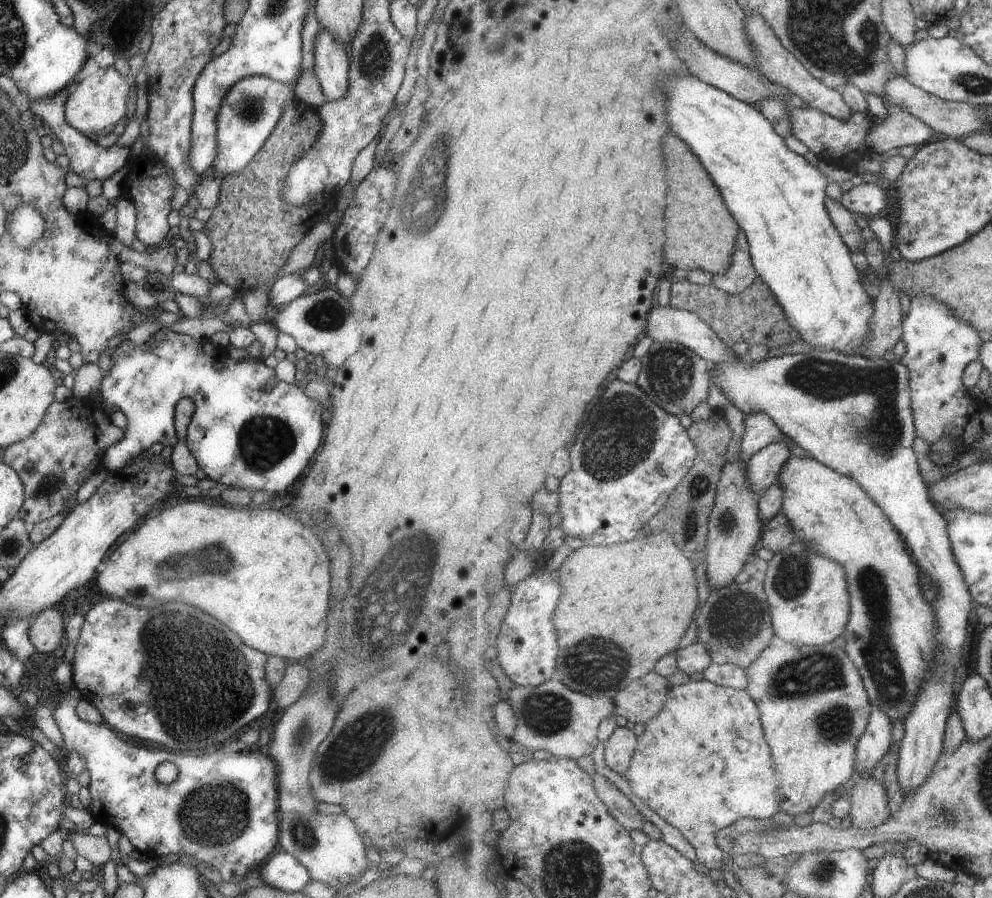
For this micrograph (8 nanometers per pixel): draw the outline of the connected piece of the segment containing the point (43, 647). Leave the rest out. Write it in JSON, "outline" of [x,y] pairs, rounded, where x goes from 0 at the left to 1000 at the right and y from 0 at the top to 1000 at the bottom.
{"outline":[[[40,679],[30,690],[28,709],[37,726],[47,728],[57,722],[65,709],[64,690],[57,679]]]}

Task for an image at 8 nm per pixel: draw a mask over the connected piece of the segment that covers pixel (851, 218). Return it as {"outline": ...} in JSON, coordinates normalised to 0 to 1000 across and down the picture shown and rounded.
{"outline":[[[834,219],[834,234],[837,236],[838,245],[845,254],[846,261],[849,263],[850,269],[857,275],[857,278],[867,278],[871,281],[872,269],[868,265],[868,256],[862,247],[863,239],[854,234],[847,224]]]}

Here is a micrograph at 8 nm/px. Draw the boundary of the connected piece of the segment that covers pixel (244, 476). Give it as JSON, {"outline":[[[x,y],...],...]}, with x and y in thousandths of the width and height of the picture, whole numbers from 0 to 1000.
{"outline":[[[168,364],[155,370],[145,382],[136,384],[130,378],[125,376],[117,381],[108,393],[113,401],[112,410],[104,415],[103,422],[101,423],[101,431],[99,432],[99,440],[102,445],[108,450],[113,450],[122,458],[127,465],[127,474],[123,479],[124,486],[120,492],[114,492],[113,497],[110,498],[105,509],[103,510],[103,520],[107,524],[115,524],[124,521],[129,518],[134,511],[142,506],[146,506],[146,501],[154,494],[154,492],[161,492],[163,497],[170,494],[174,498],[178,489],[175,484],[174,478],[174,457],[178,445],[182,443],[191,443],[195,449],[196,455],[193,461],[193,465],[188,476],[186,484],[186,497],[190,499],[193,508],[197,510],[200,521],[203,522],[208,535],[208,539],[223,539],[238,545],[251,545],[255,548],[265,547],[270,552],[278,551],[281,548],[285,548],[289,541],[291,541],[301,528],[303,528],[305,521],[311,517],[314,508],[318,507],[318,500],[320,499],[321,492],[324,492],[324,481],[326,481],[326,472],[324,468],[324,452],[322,447],[314,445],[304,435],[304,427],[300,424],[298,427],[287,427],[286,424],[280,424],[274,430],[269,437],[265,437],[263,432],[267,425],[272,421],[276,420],[275,410],[269,409],[263,402],[251,401],[250,403],[237,402],[230,398],[227,384],[217,384],[211,381],[210,376],[204,375],[195,378],[191,373],[183,373],[170,367]]]}

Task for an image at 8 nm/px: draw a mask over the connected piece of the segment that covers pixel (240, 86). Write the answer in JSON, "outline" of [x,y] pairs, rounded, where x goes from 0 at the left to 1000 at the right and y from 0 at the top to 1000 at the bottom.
{"outline":[[[263,84],[245,86],[233,95],[218,129],[218,173],[214,185],[221,198],[240,193],[256,175],[275,145],[287,114],[295,110],[294,96]]]}

